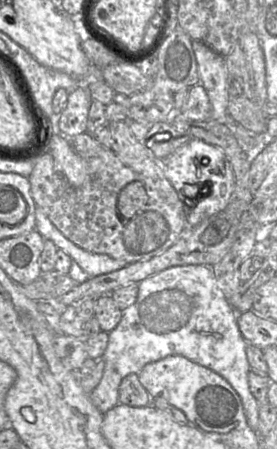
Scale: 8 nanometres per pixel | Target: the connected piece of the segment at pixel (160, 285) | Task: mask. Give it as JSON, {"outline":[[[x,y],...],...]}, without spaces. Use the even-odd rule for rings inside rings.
{"outline":[[[173,266],[138,283],[136,301],[122,310],[120,322],[109,332],[103,376],[90,394],[102,414],[119,404],[119,385],[124,377],[138,374],[149,363],[179,355],[224,378],[239,395],[249,427],[257,431],[259,405],[249,389],[248,343],[239,330],[237,312],[219,289],[209,267]]]}

